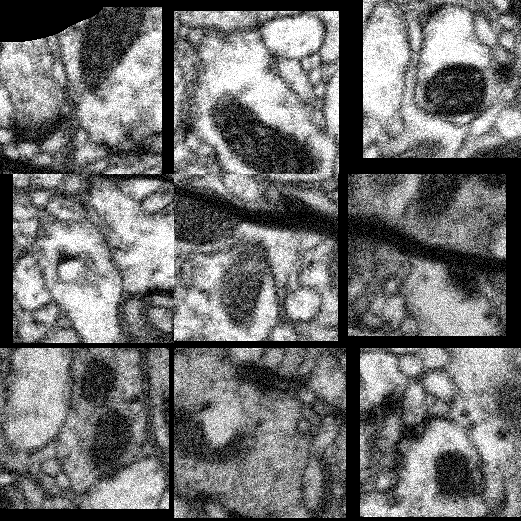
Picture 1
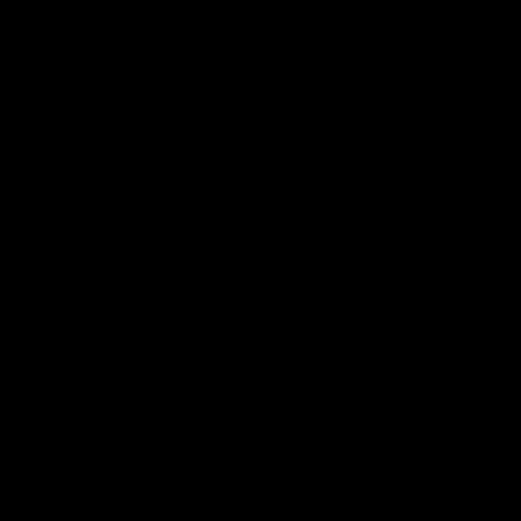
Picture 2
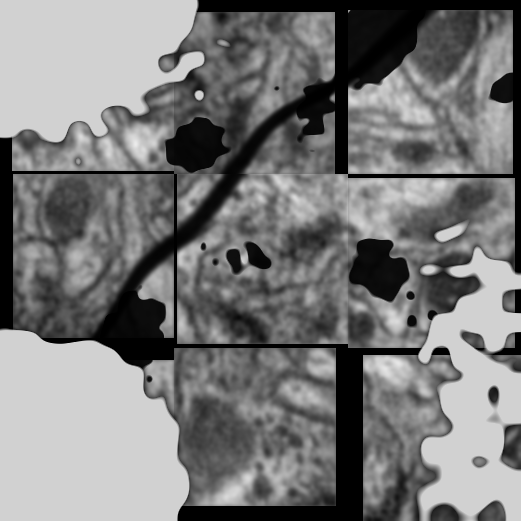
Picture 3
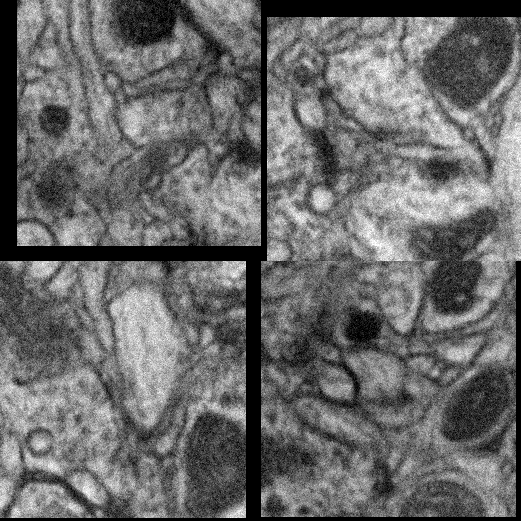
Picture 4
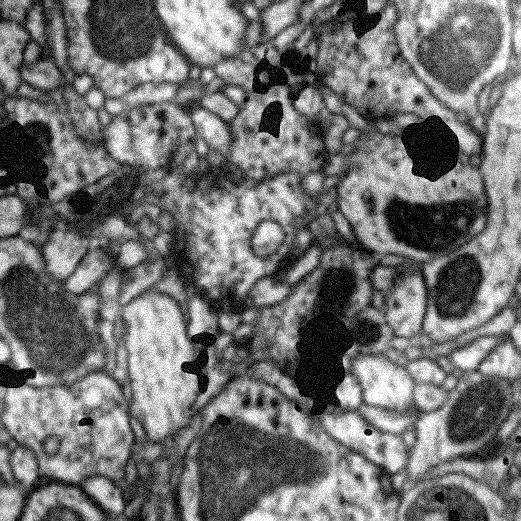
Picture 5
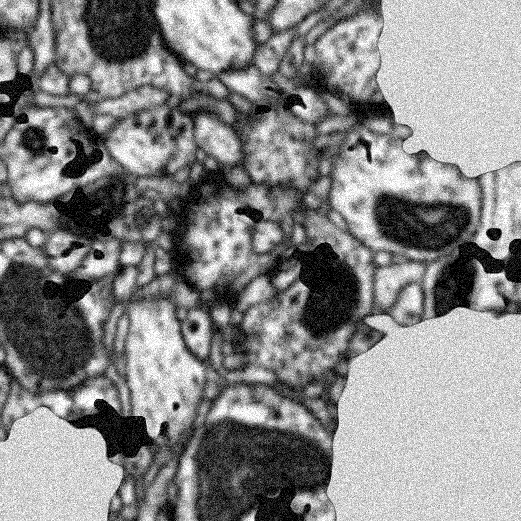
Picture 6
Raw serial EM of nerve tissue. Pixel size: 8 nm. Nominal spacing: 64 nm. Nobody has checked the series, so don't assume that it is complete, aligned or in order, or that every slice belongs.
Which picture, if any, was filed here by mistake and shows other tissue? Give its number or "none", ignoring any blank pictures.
1

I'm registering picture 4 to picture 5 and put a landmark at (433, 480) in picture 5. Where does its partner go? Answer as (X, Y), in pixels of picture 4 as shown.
(428, 476)

